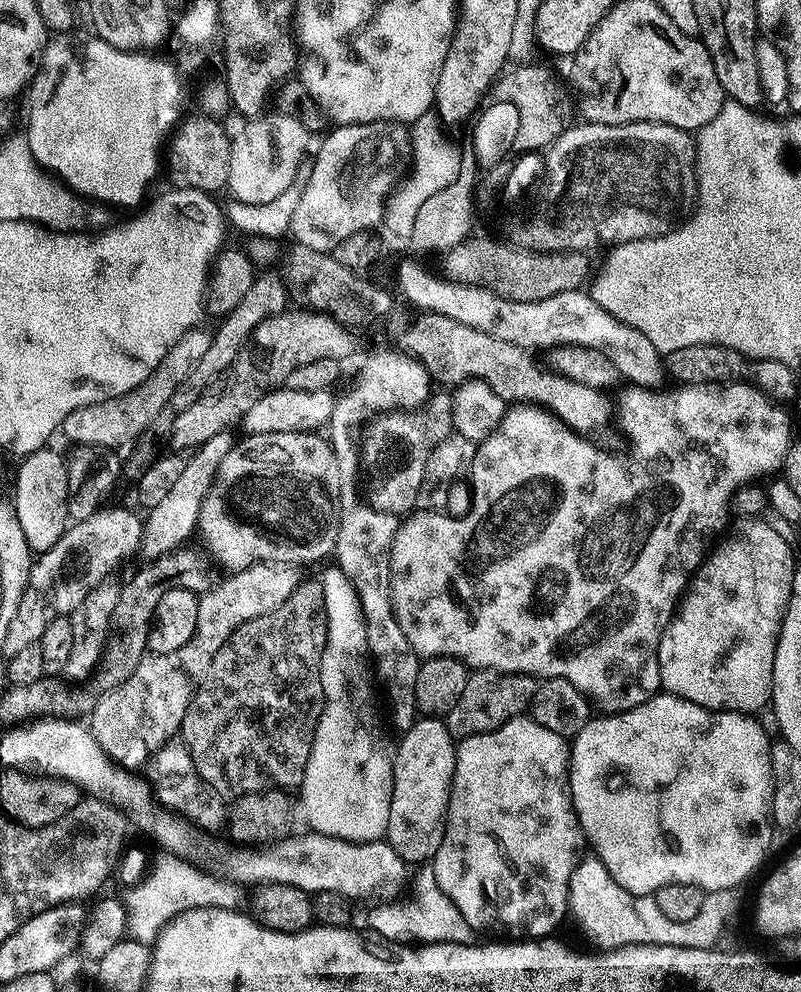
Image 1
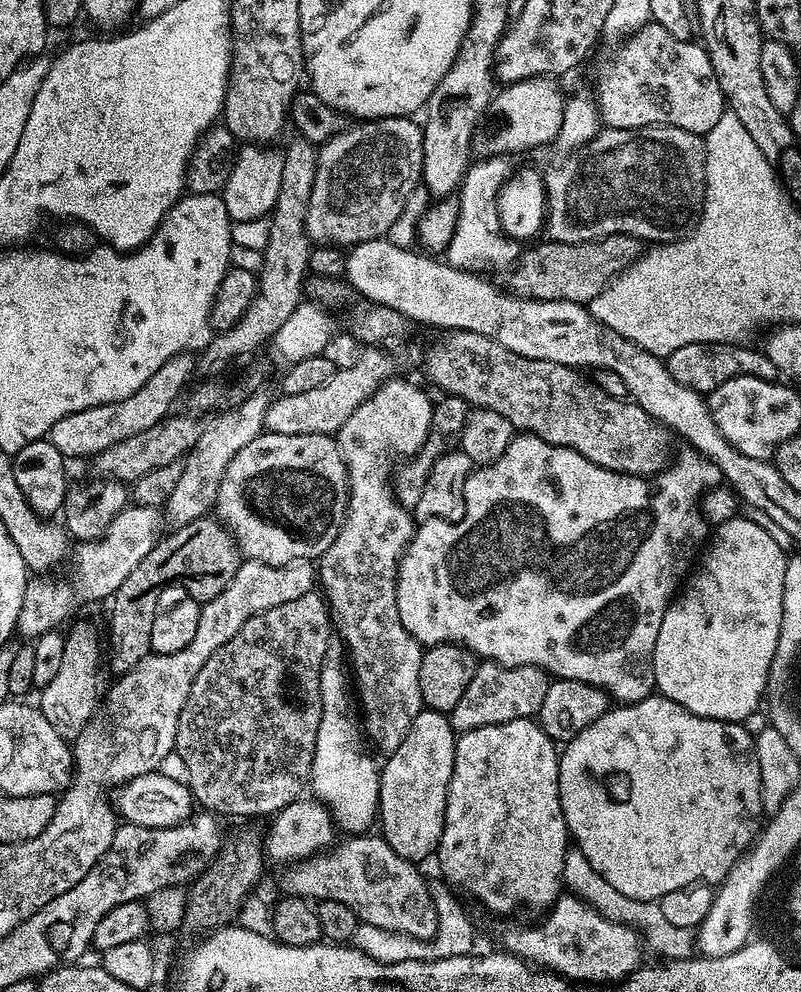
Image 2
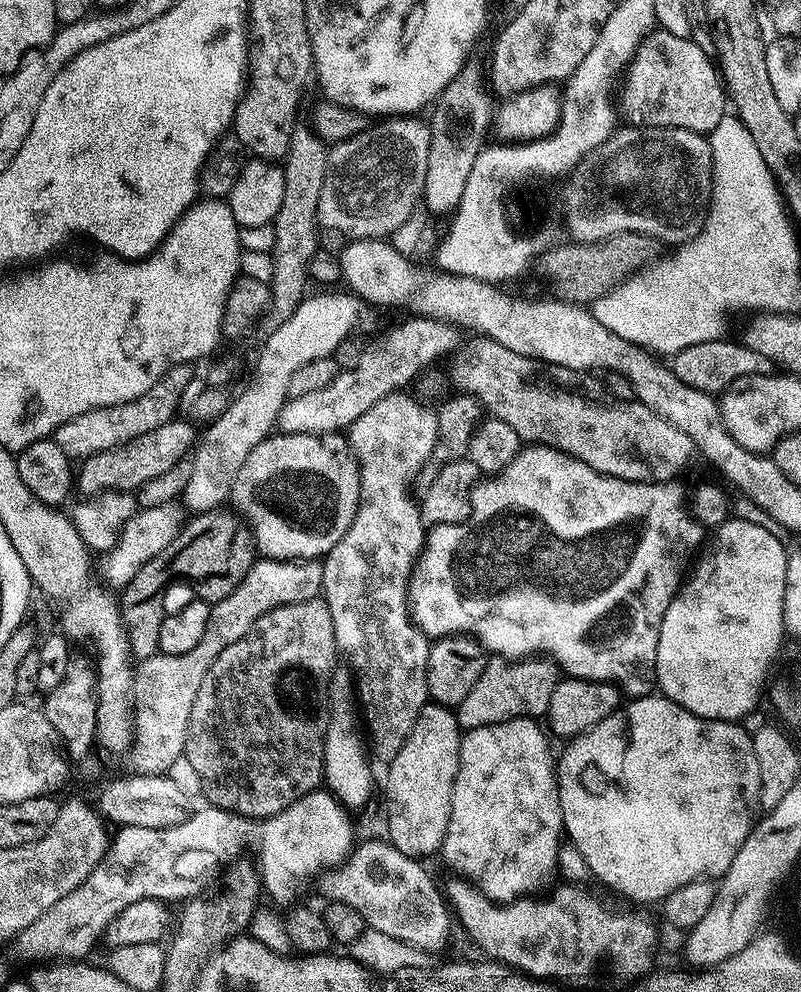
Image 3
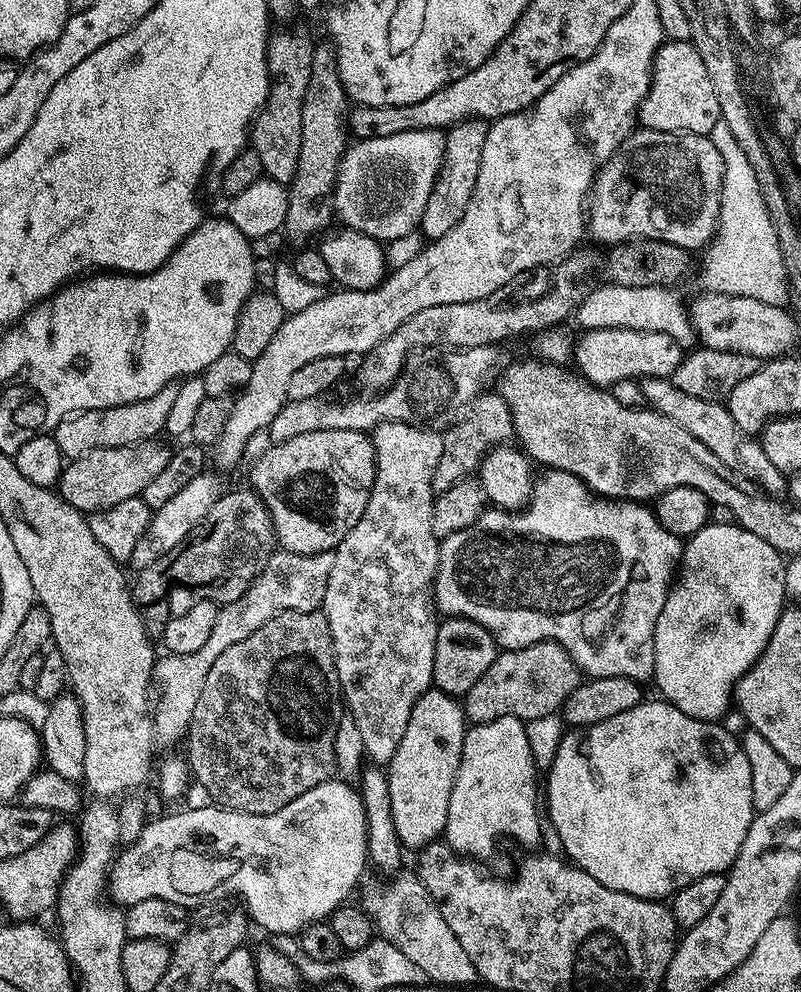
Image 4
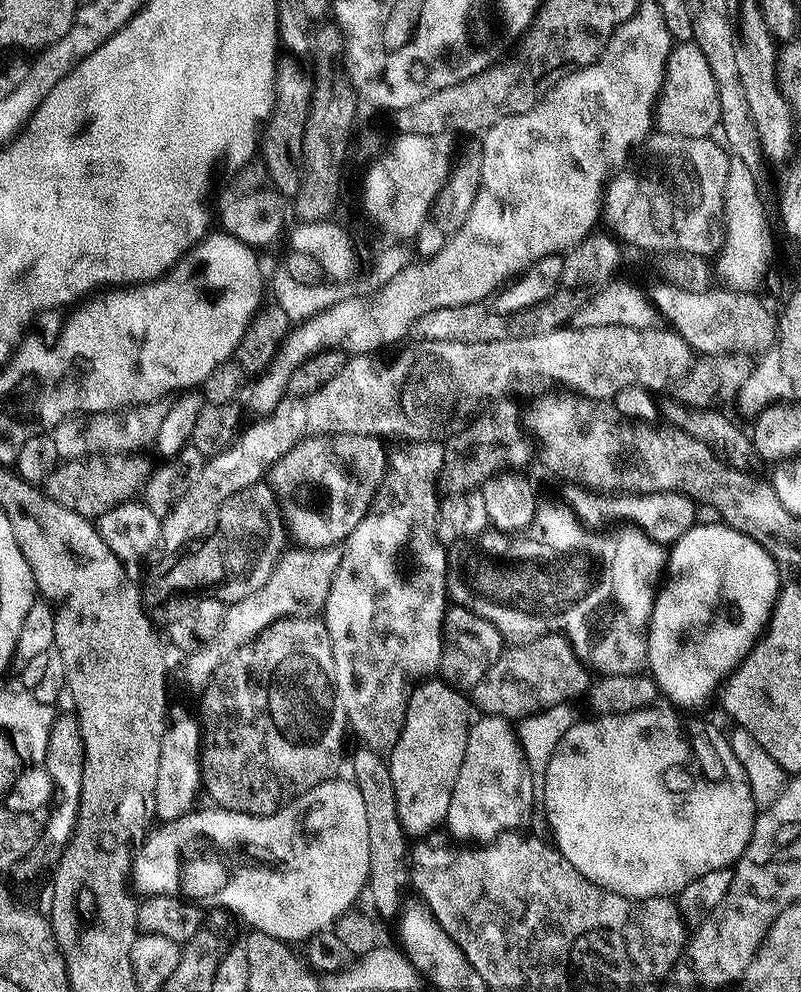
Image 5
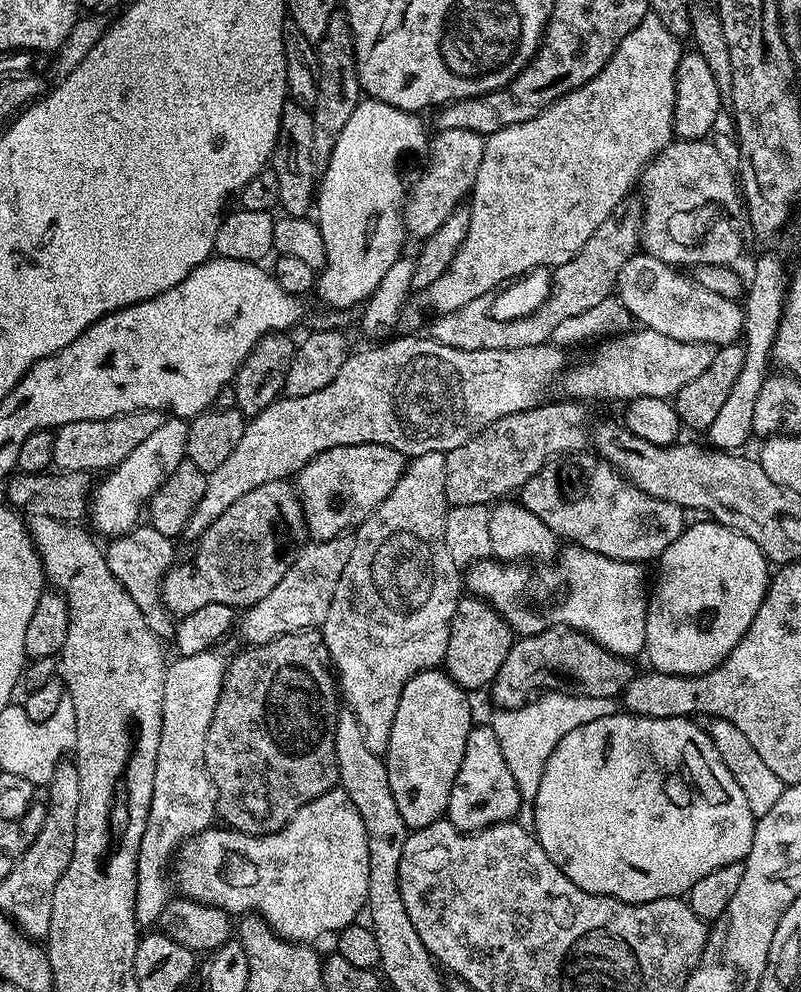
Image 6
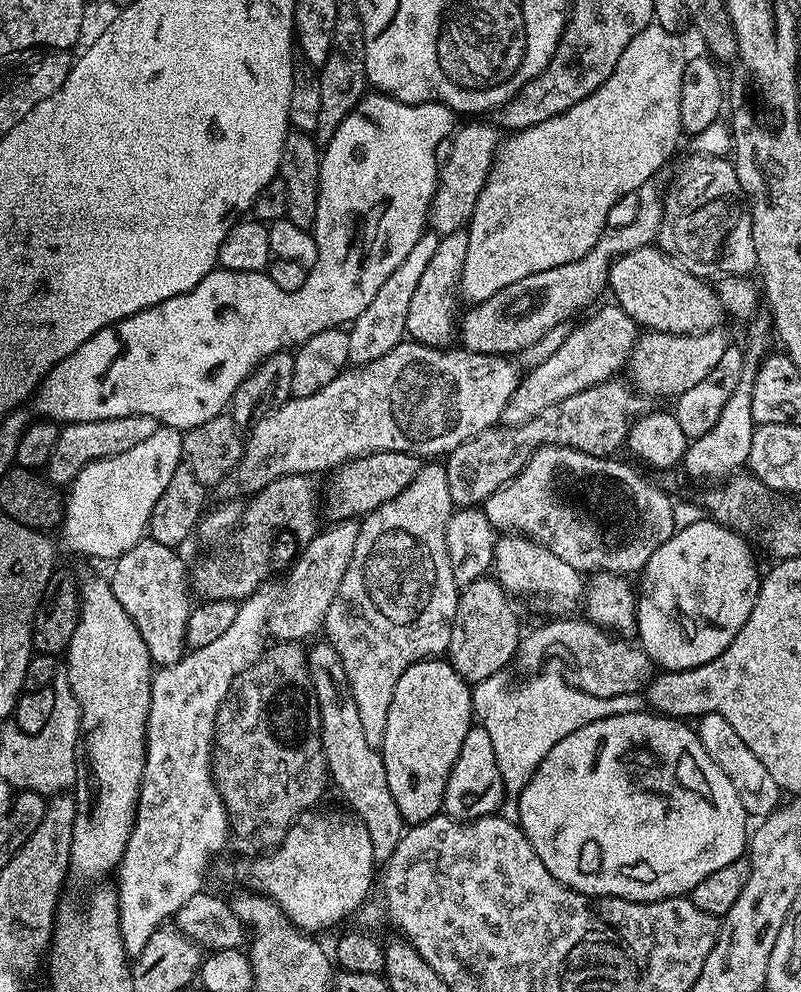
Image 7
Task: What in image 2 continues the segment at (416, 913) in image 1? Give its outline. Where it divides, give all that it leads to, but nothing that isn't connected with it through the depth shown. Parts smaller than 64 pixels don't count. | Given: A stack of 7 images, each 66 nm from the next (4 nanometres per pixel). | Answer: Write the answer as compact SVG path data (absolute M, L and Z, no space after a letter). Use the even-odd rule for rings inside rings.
M436 878L429 883L429 892L435 904L438 926L436 933L432 937L430 944L411 944L406 938L399 938L395 933L384 931L369 924L361 924L359 930L353 936L355 947L368 956L383 964L392 964L394 961L404 960L440 960L443 957L456 957L469 955L474 946L474 926L460 904L454 896L455 891L443 880Z

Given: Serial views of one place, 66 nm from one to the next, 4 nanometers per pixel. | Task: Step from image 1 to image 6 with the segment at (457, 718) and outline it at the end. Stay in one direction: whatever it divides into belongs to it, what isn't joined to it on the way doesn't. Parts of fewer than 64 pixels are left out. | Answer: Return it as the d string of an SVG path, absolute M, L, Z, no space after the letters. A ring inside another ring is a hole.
M563 626L547 628L533 636L520 636L513 639L510 654L506 654L502 666L498 666L498 674L492 679L490 693L492 692L492 700L496 703L497 709L521 708L529 700L534 700L546 692L563 689L565 686L582 696L616 698L623 693L624 687L633 678L632 664L633 661L629 657L610 654L610 650L606 650L598 642L594 642L585 632Z

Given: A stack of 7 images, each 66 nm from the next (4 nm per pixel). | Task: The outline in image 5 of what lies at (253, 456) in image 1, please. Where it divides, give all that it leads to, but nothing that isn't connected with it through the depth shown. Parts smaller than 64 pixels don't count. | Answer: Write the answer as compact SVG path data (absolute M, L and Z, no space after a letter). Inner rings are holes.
M334 434L333 436L311 436L302 442L298 442L277 464L272 465L266 473L266 482L272 487L272 492L276 496L278 512L288 519L288 532L293 536L295 543L301 548L335 548L343 545L344 539L362 522L362 518L370 510L372 499L376 497L376 492L384 480L384 474L388 471L389 449L384 449L385 441L379 436L363 436L362 434Z

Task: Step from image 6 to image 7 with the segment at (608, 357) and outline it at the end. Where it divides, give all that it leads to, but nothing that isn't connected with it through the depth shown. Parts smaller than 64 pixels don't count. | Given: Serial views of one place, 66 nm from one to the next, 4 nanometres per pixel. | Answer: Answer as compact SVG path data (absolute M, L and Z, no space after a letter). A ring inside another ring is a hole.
M723 327L712 328L709 332L697 332L694 336L645 331L632 347L630 357L632 387L648 398L651 396L675 398L690 390L690 386L702 382L702 378L706 378L706 374L710 374L710 370L714 370L715 364L722 359L722 354L726 354L730 340L724 331Z

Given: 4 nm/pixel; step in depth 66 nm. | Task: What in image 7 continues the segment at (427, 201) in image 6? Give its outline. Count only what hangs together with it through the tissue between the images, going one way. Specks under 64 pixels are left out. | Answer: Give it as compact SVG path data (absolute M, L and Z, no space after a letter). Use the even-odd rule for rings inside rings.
M485 122L485 124L468 124L457 127L451 137L450 145L452 149L448 152L448 157L443 157L442 167L438 172L438 183L436 195L432 197L430 209L430 224L440 236L449 236L452 232L459 232L471 220L478 198L482 194L482 186L488 181L488 176L492 172L492 165L496 163L496 153L502 143L501 133L495 124Z

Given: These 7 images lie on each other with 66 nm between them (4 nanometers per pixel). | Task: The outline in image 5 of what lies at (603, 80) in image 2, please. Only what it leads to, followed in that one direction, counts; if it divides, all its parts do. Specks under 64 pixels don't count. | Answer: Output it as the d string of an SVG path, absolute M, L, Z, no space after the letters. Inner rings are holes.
M680 42L673 47L664 67L664 84L654 109L654 124L661 132L686 138L711 137L720 127L718 86L714 86L714 74L702 55L702 50L691 42Z

